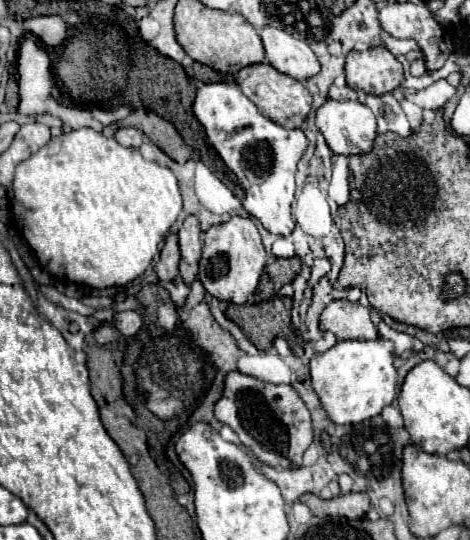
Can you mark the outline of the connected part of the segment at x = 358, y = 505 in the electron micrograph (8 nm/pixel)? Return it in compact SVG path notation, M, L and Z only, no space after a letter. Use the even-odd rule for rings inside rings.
M361 492L341 494L333 500L323 500L315 494L303 494L299 498L299 502L303 502L311 510L313 516L345 516L351 520L363 518L371 506L369 496L361 494Z

